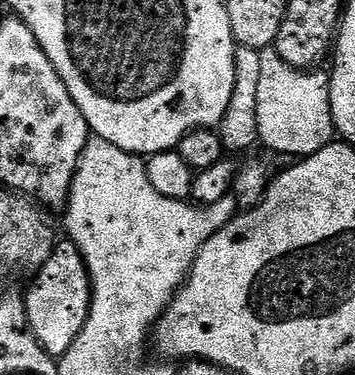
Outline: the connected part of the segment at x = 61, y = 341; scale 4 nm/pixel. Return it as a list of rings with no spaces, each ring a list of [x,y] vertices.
[[[69,242],[55,243],[48,262],[33,273],[31,280],[30,289],[24,292],[30,332],[49,356],[63,356],[80,338],[90,313],[90,275],[78,247]]]

